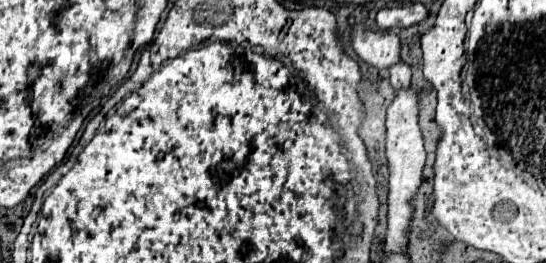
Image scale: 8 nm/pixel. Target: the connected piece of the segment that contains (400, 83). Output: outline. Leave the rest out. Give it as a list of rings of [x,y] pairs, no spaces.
[[[399,62],[399,64],[391,66],[389,74],[391,74],[391,86],[393,86],[395,92],[411,86],[411,68],[405,62]]]

